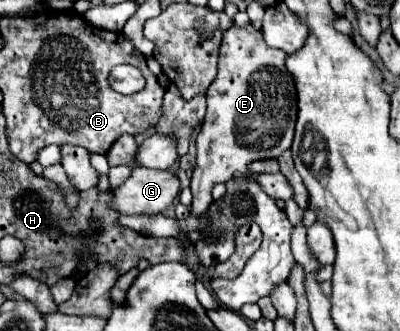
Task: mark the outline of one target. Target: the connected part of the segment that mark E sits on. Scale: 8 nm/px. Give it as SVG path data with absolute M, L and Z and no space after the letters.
M251 23L241 29L231 27L223 33L219 73L207 89L207 115L197 137L197 167L191 177L191 215L201 217L209 209L213 185L241 175L253 161L279 157L279 153L291 147L297 119L297 91L285 69L285 57L287 53L269 47L261 31Z

